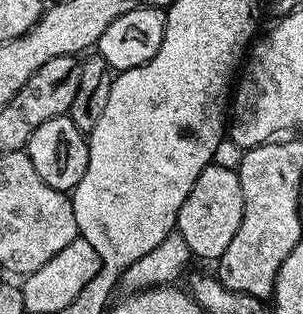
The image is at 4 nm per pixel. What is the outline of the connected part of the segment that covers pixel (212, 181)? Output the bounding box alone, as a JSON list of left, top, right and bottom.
[177,162,243,262]

